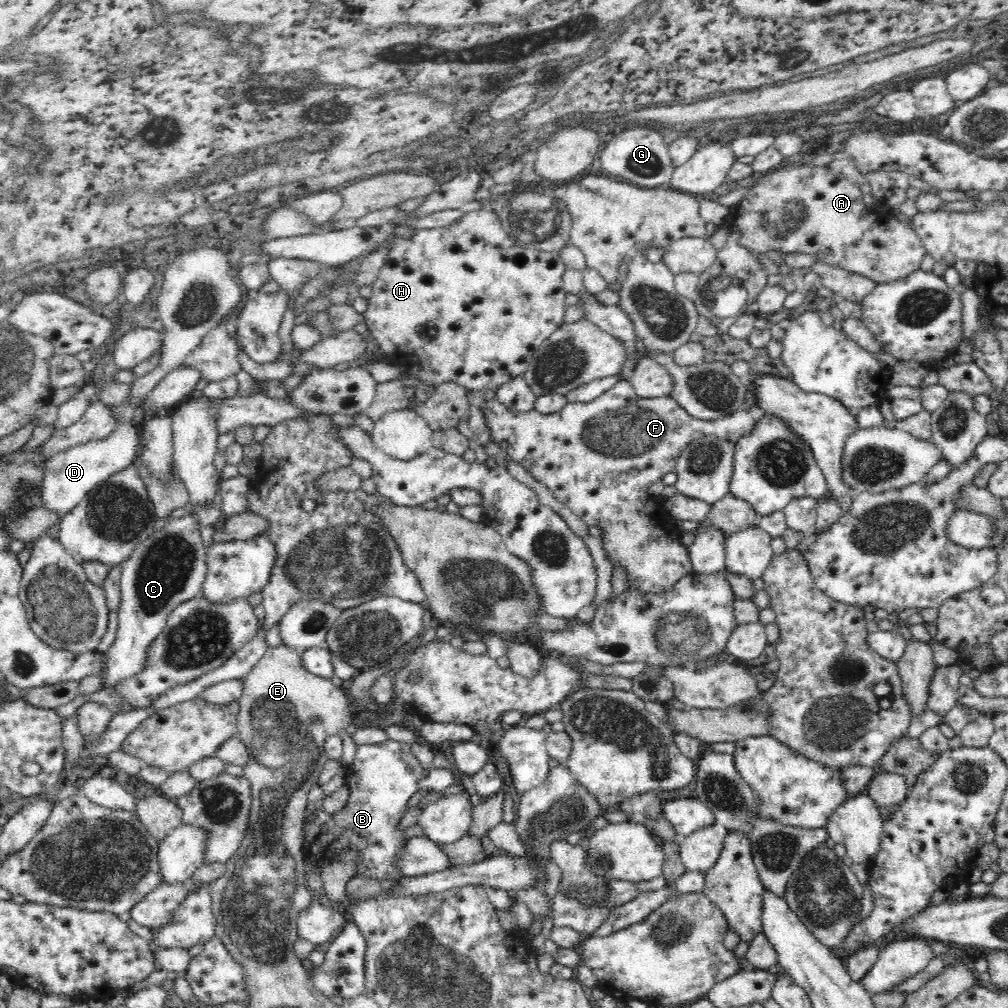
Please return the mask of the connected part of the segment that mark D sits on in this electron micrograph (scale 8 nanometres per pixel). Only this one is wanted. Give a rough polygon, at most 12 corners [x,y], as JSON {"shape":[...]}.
{"shape":[[139,421],[55,454],[42,503],[63,516],[139,455]]}

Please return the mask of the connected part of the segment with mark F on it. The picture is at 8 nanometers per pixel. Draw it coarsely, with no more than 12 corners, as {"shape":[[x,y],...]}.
{"shape":[[629,381],[542,414],[481,406],[491,437],[601,530],[628,589],[693,572],[648,487],[745,409],[690,416]]}

